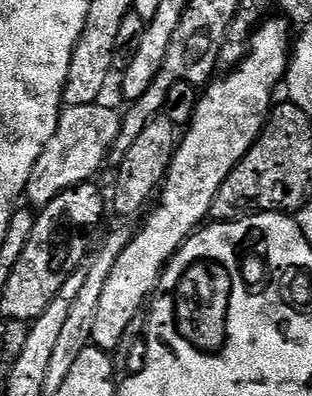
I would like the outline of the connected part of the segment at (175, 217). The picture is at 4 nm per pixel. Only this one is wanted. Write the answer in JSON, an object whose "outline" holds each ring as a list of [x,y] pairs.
{"outline":[[[263,20],[262,24],[254,31],[250,51],[246,58],[240,64],[233,66],[232,71],[227,72],[230,73],[227,77],[220,78],[221,76],[219,76],[217,79],[211,80],[199,96],[194,117],[190,124],[185,126],[184,132],[177,142],[177,149],[166,172],[166,178],[160,186],[162,198],[159,199],[158,206],[151,211],[150,218],[143,223],[142,230],[131,236],[128,247],[124,247],[124,251],[120,251],[120,259],[116,259],[116,267],[112,267],[112,275],[108,275],[108,283],[104,283],[104,291],[100,295],[100,307],[96,310],[96,324],[92,326],[93,344],[97,345],[99,349],[113,351],[117,347],[128,323],[135,318],[137,313],[143,312],[144,306],[151,300],[154,290],[158,287],[158,280],[162,277],[162,271],[166,268],[170,258],[177,253],[186,238],[210,217],[210,208],[224,179],[228,179],[228,175],[236,167],[236,163],[240,163],[240,159],[244,159],[244,155],[261,135],[272,108],[270,92],[277,85],[279,88],[283,84],[286,71],[290,68],[292,56],[291,26],[285,20],[277,20]]]}

